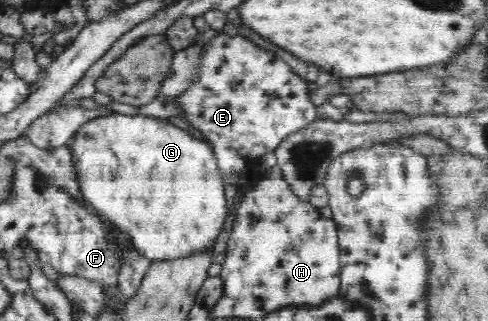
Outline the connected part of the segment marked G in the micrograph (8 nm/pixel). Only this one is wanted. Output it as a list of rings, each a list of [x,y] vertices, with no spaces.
[[[109,113],[108,115],[92,118],[87,122],[84,122],[77,132],[72,136],[69,143],[73,164],[77,169],[77,180],[80,186],[82,196],[86,198],[103,218],[106,218],[113,225],[128,235],[128,239],[132,244],[133,249],[137,250],[141,257],[145,260],[153,261],[173,261],[187,258],[191,254],[197,254],[201,250],[209,250],[221,228],[223,228],[223,220],[225,220],[225,214],[228,214],[227,204],[225,204],[225,192],[223,192],[222,174],[219,174],[219,167],[215,154],[212,153],[211,146],[205,142],[201,142],[198,138],[191,137],[190,134],[185,134],[183,129],[165,121],[150,116],[143,115],[125,115],[121,113]]]

